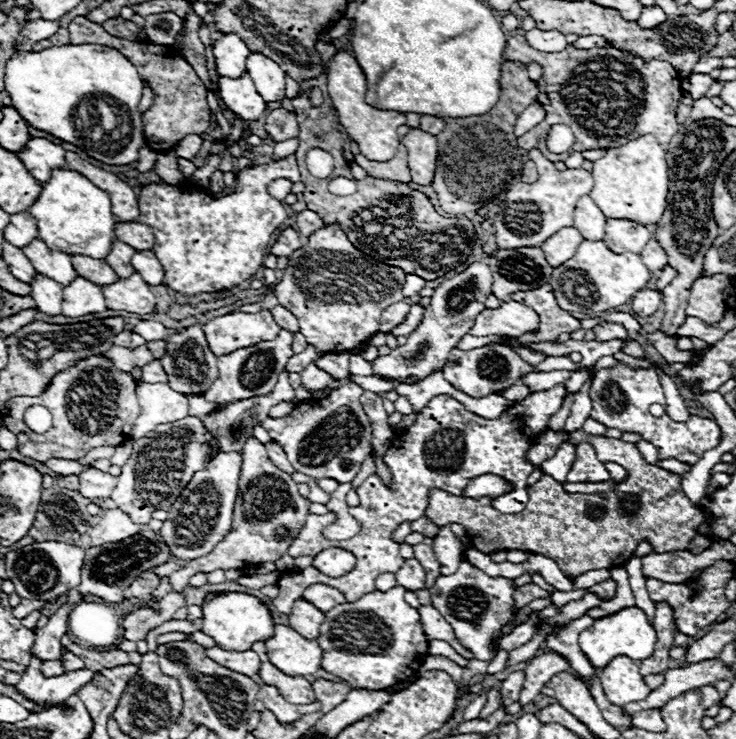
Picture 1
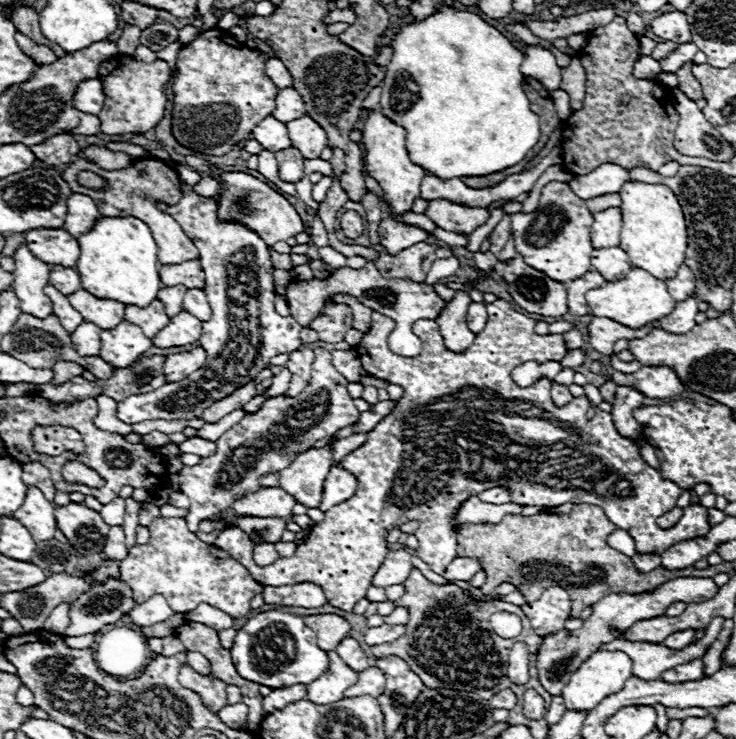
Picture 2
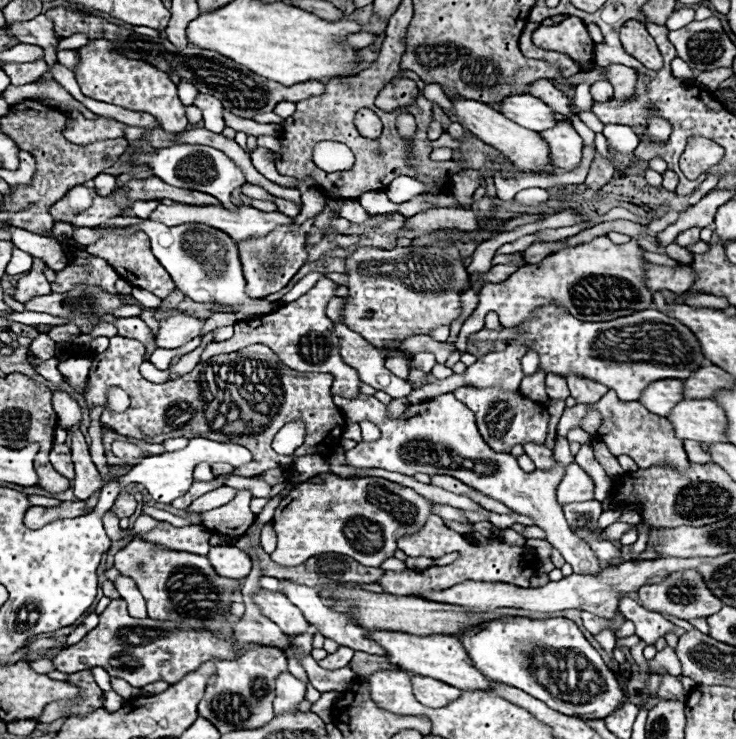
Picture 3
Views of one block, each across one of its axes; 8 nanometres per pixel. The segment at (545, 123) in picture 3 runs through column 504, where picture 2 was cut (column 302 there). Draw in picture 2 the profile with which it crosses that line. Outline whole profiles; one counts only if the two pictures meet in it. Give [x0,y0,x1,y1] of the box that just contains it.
[272,88,306,124]

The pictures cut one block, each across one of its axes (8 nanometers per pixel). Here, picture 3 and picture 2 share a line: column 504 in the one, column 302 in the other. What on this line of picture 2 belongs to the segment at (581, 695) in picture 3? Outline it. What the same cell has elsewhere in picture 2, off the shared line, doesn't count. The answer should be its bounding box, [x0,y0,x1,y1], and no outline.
[230,610,328,688]

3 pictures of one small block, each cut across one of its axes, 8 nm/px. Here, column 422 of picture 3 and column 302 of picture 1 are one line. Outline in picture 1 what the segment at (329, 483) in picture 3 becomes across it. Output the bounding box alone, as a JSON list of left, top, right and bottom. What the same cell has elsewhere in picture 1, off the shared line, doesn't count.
[170,438,308,588]

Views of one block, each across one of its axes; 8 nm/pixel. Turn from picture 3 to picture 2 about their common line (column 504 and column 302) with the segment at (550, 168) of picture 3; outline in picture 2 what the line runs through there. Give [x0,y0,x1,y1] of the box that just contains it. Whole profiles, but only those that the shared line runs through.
[286,116,328,160]

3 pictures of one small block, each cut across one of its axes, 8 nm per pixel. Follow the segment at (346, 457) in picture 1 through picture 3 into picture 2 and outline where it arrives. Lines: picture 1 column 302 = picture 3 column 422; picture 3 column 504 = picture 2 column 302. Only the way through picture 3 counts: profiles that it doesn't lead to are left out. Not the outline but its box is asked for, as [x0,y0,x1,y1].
[280,448,332,508]

